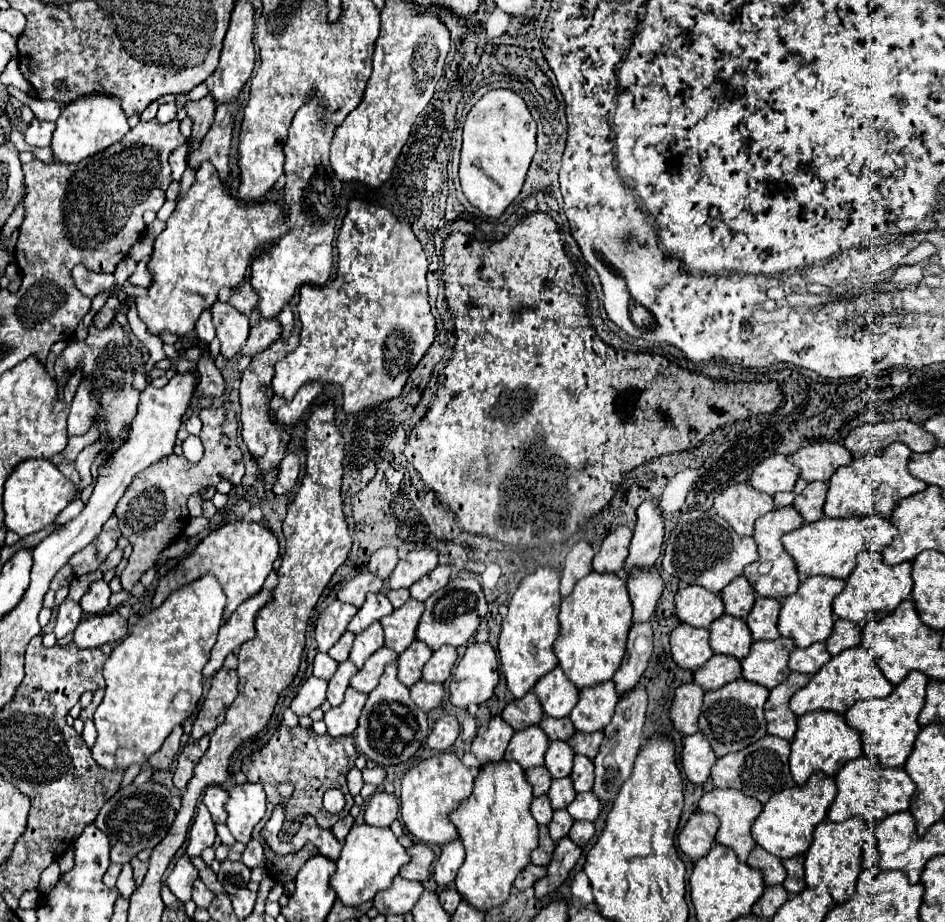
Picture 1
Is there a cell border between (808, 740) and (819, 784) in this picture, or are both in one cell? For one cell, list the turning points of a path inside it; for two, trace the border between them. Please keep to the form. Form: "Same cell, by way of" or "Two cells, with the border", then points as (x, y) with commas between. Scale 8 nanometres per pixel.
Two cells, with the border (796, 785), (802, 786), (803, 784), (806, 784), (807, 780), (814, 773), (825, 773), (827, 776), (834, 778)

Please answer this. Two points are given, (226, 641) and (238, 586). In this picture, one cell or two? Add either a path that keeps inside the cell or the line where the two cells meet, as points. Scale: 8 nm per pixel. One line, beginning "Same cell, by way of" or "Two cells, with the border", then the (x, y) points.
Two cells, with the border (226, 619), (229, 619), (229, 616), (245, 600), (251, 599), (251, 596), (258, 594), (262, 588)

